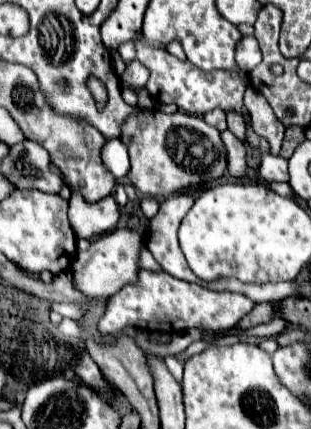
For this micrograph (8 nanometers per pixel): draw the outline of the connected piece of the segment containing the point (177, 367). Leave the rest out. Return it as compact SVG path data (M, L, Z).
M167 355L167 357L165 357L165 363L167 363L171 375L173 375L177 381L181 381L181 375L183 375L183 363L181 363L177 357L173 357L173 355Z

